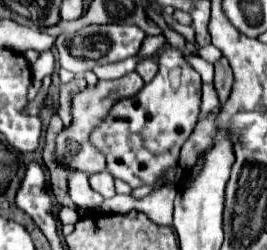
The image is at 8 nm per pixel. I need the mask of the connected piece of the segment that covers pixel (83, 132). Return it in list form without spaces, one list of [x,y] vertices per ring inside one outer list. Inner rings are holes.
[[[130,72],[118,80],[112,80],[112,82],[98,82],[94,88],[86,88],[84,92],[76,94],[74,98],[74,106],[72,106],[72,124],[68,128],[62,130],[62,134],[58,136],[56,140],[56,154],[58,154],[58,160],[66,166],[66,168],[76,168],[76,170],[82,170],[82,172],[88,172],[88,174],[94,174],[94,172],[102,172],[106,168],[106,158],[104,154],[92,144],[90,140],[90,132],[104,120],[108,118],[112,106],[118,102],[118,100],[124,100],[124,98],[132,98],[136,96],[136,92],[140,92],[140,88],[144,86],[142,78],[136,74],[136,72]]]

